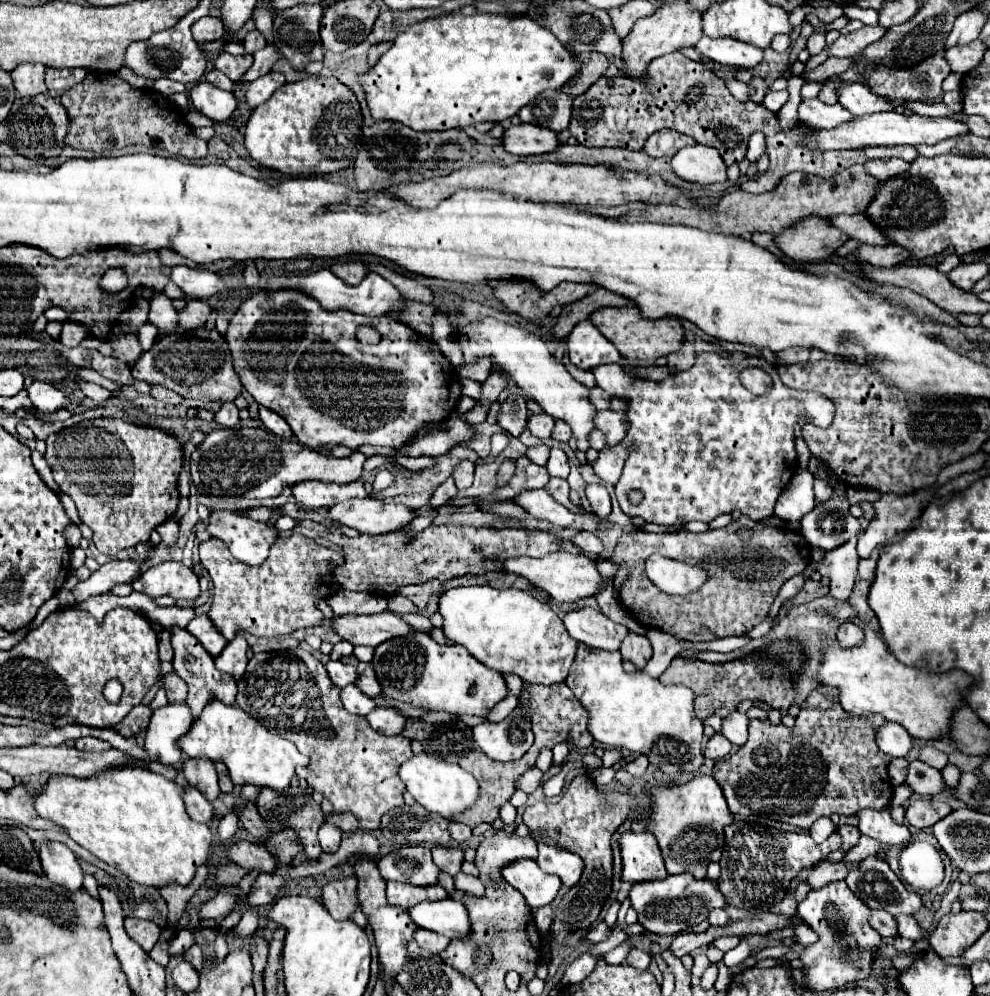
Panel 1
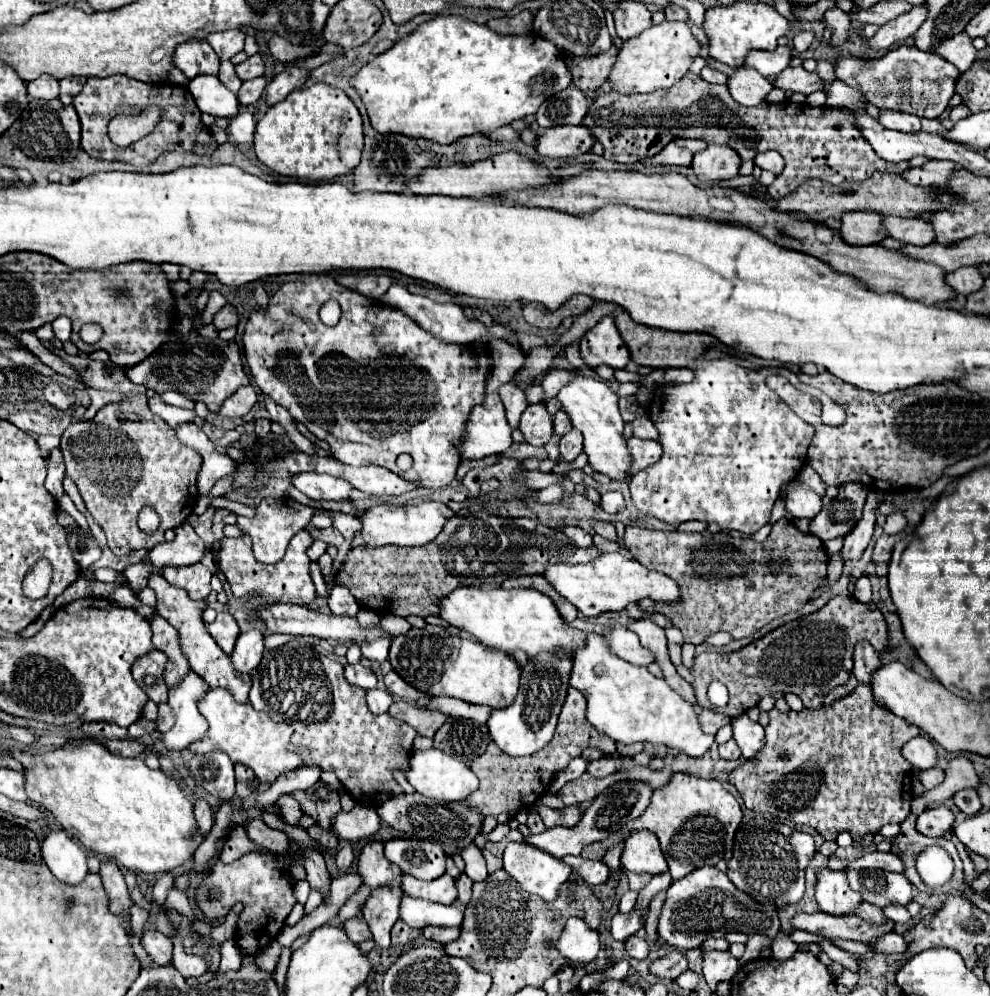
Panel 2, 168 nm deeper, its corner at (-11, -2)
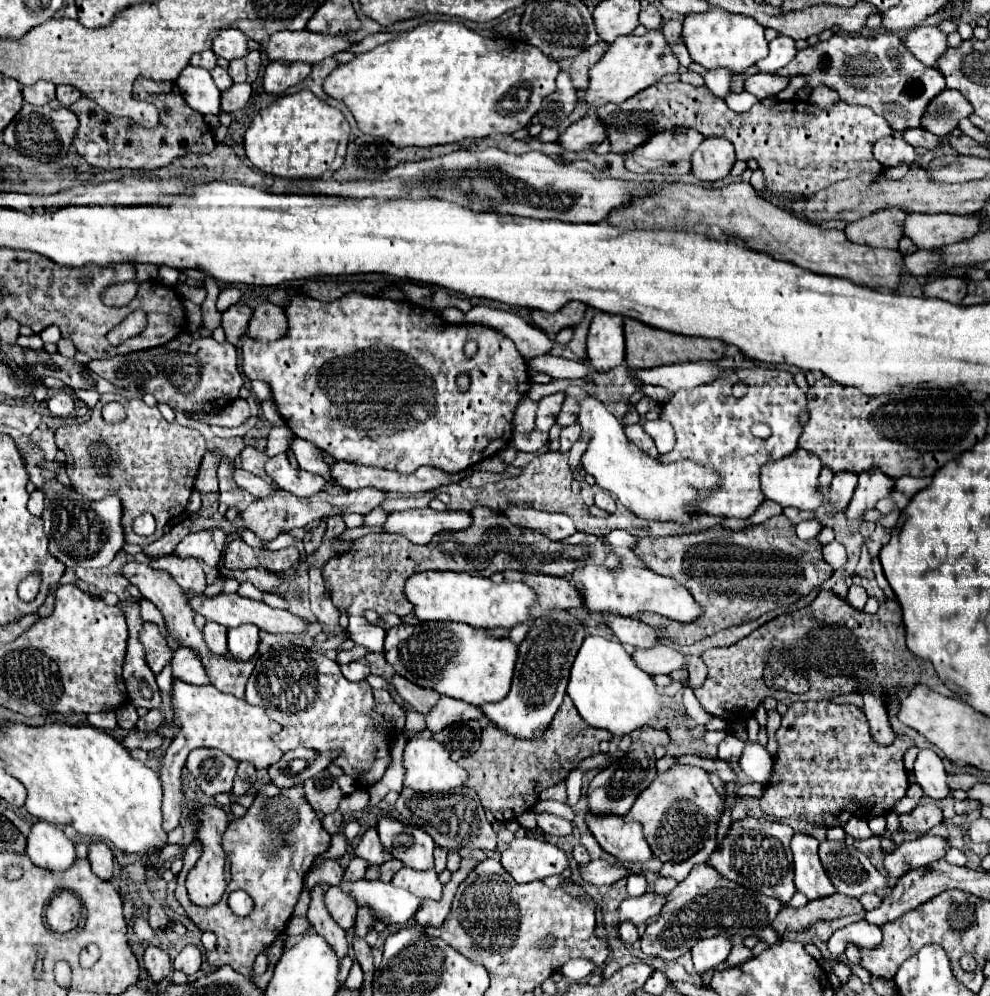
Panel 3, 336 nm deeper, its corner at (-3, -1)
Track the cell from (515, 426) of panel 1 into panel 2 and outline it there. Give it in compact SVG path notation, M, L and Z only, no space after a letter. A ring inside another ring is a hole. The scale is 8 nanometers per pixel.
M529 404L521 416L519 430L525 442L533 446L543 446L553 434L553 418L545 410L545 404Z

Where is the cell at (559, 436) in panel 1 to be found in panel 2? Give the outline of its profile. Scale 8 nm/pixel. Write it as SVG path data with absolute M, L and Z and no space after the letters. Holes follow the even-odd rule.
M571 430L561 438L561 456L565 460L575 460L583 452L583 436L579 430Z

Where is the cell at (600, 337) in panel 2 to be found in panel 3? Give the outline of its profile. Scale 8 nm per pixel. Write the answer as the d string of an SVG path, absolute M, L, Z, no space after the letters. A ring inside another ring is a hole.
M597 311L587 337L589 363L597 371L611 371L625 361L625 333L623 317Z

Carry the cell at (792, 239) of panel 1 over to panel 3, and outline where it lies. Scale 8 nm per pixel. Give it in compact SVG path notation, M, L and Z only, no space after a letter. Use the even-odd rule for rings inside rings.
M885 209L873 215L867 215L859 221L847 223L845 235L851 243L897 249L899 239L903 237L903 219L909 211L903 209Z

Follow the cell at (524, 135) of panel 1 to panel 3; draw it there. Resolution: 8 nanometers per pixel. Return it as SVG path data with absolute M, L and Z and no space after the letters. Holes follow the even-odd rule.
M585 115L581 121L573 123L567 131L563 131L559 143L567 151L585 151L607 139L607 131L603 131L603 123L595 119L595 115Z

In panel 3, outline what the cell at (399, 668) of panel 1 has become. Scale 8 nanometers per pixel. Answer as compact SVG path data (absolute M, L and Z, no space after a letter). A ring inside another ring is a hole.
M425 621L419 625L397 625L387 631L385 657L389 665L419 687L429 687L441 695L463 699L471 705L501 701L509 693L517 661L517 645L509 637L491 637L483 629L473 629L457 621Z

